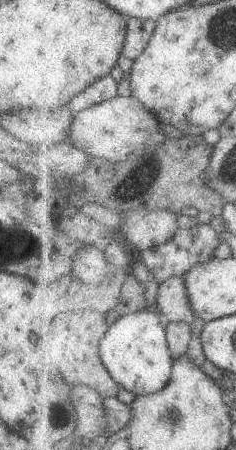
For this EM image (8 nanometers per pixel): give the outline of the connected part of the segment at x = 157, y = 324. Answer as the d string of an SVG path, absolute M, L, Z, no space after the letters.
M147 308L132 311L120 317L102 341L104 364L121 386L136 397L163 391L173 379L177 360L168 339L168 322L163 317L160 311L152 312Z

